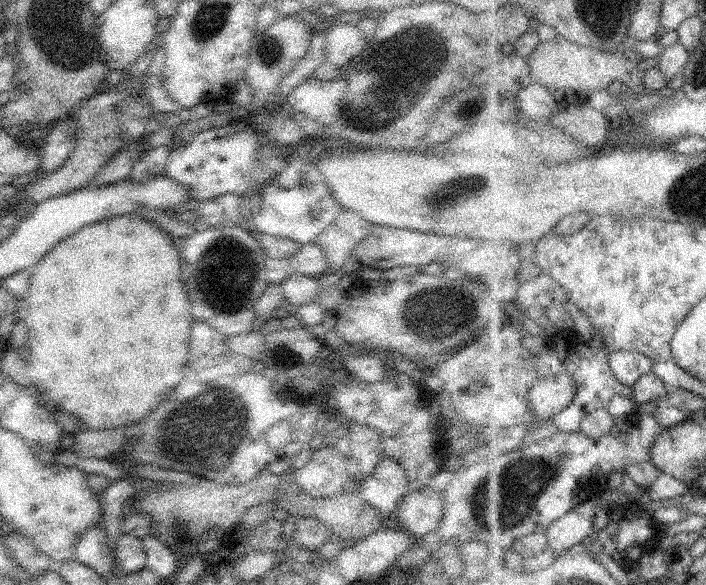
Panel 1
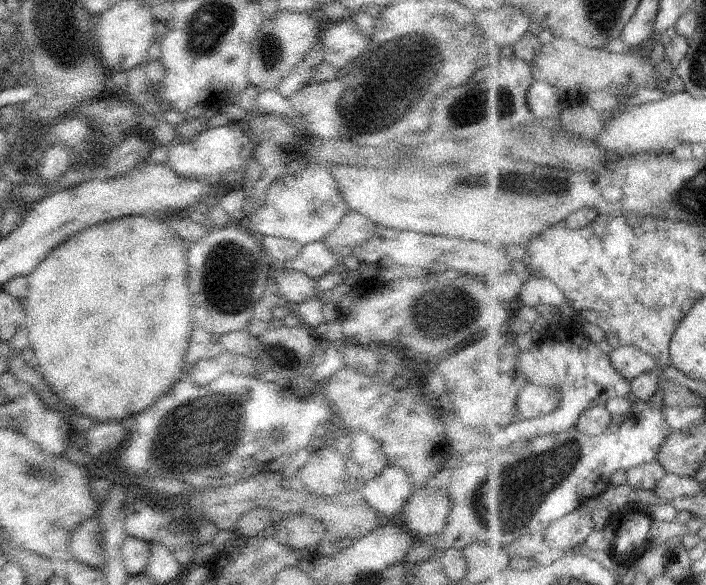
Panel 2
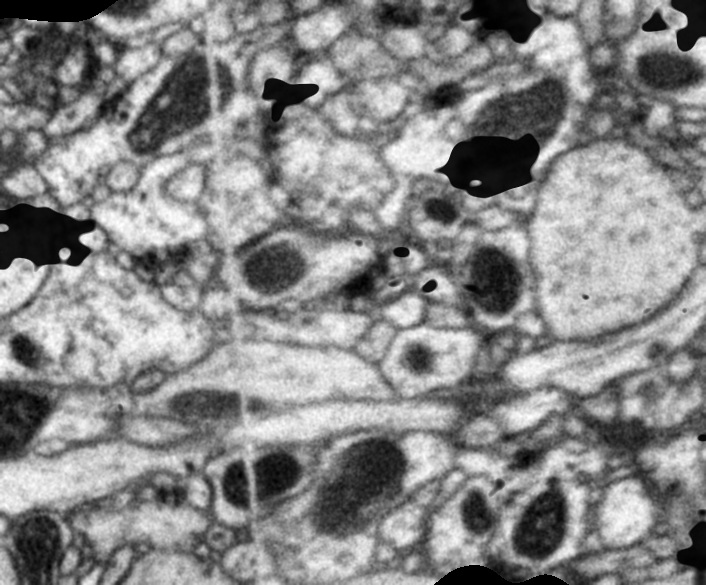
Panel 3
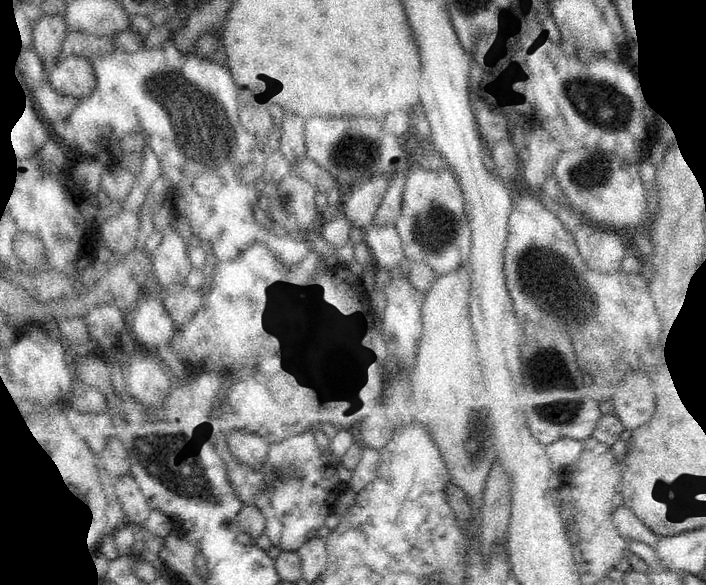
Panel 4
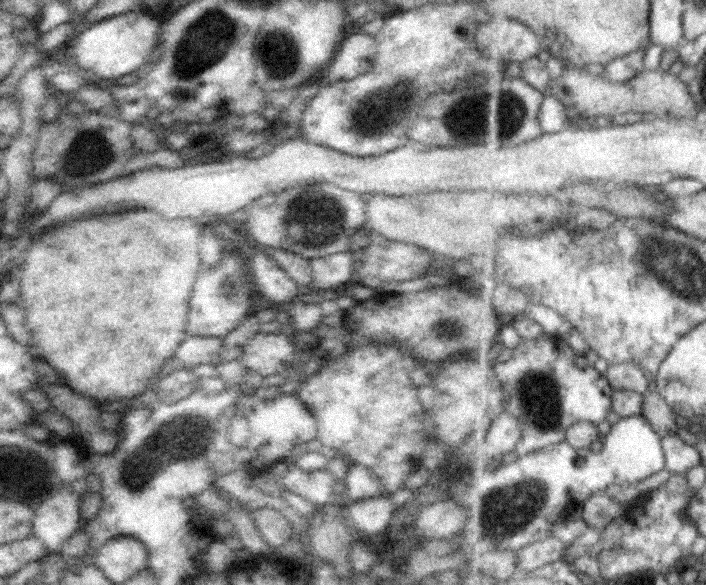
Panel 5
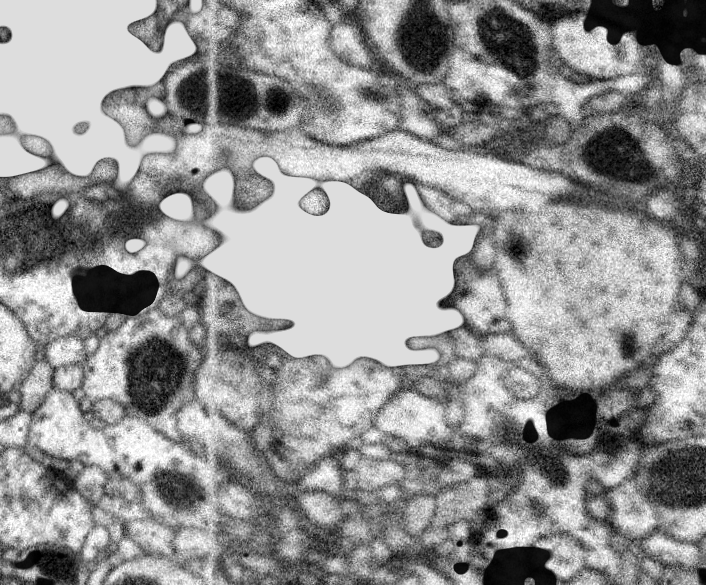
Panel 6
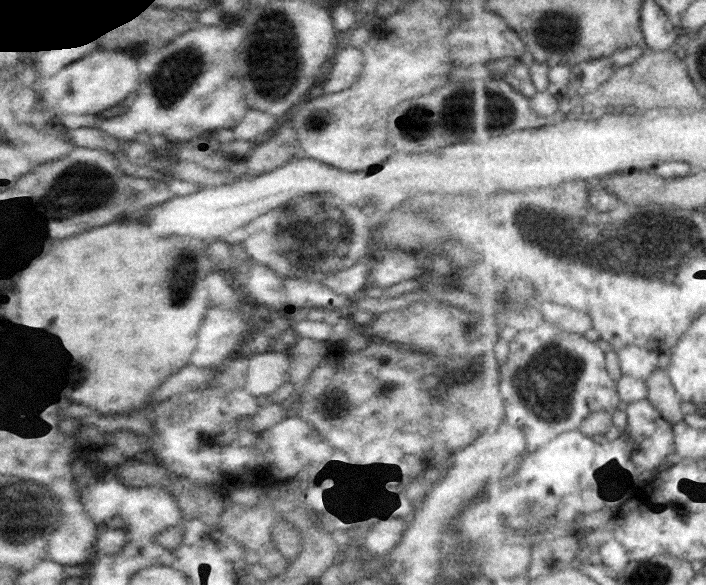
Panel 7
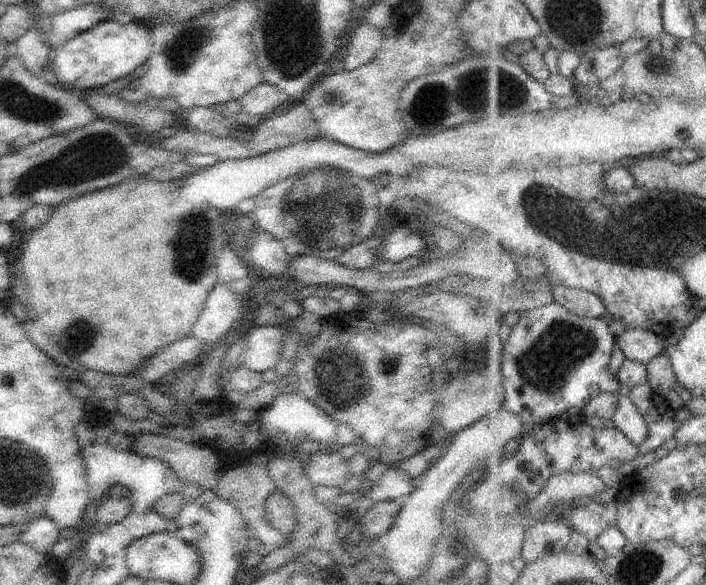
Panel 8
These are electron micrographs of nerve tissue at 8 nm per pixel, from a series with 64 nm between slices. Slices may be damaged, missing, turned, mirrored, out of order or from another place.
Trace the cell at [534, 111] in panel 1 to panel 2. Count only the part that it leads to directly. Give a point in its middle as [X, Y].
[543, 99]

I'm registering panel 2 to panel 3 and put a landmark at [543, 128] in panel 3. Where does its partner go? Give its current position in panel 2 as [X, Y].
[169, 427]

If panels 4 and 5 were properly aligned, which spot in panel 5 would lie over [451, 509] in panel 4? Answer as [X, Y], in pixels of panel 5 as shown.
[592, 236]

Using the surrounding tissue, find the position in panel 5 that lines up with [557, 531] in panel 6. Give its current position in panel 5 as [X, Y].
[130, 533]

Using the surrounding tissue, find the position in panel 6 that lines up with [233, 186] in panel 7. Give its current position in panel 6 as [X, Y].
[462, 158]

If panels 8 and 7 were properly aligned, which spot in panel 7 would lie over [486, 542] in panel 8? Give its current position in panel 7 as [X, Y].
[489, 561]

